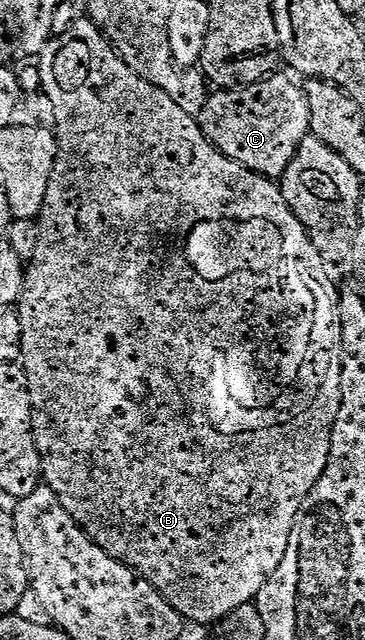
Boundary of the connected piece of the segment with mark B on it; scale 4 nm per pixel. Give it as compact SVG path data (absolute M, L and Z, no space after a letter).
M82 16L64 34L56 33L42 50L38 51L39 82L43 85L43 94L51 105L51 114L55 117L53 129L57 156L53 164L53 172L49 176L49 192L45 192L43 211L37 219L39 223L39 239L37 252L33 252L33 260L26 263L23 271L23 294L20 296L17 309L21 320L21 336L23 337L23 357L21 364L27 369L29 388L31 389L31 407L35 409L35 443L39 454L43 458L42 481L57 492L61 504L79 523L79 527L90 536L98 546L109 556L140 574L187 622L200 624L214 624L220 622L233 608L241 608L241 604L254 602L261 592L261 588L277 572L277 564L285 560L285 548L289 548L289 536L295 523L297 512L309 496L309 492L317 484L321 472L325 472L325 464L329 460L331 447L331 429L333 420L337 416L337 408L341 404L341 368L337 353L337 302L331 298L331 290L323 283L323 274L315 267L316 259L311 257L315 249L307 229L293 216L289 204L285 200L282 189L272 179L261 176L241 164L237 160L229 160L229 156L214 146L201 132L196 115L184 112L174 100L169 100L161 88L149 84L149 80L141 80L129 64L115 50L114 45L108 42L102 30L91 21L90 17Z

